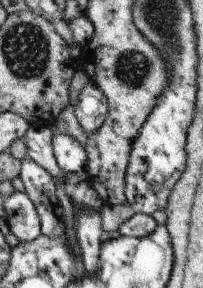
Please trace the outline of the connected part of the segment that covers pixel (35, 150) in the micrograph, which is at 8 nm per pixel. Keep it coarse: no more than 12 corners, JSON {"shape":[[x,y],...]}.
{"shape":[[31,126],[26,132],[29,158],[47,170],[56,183],[65,172],[53,153],[48,127]]}

